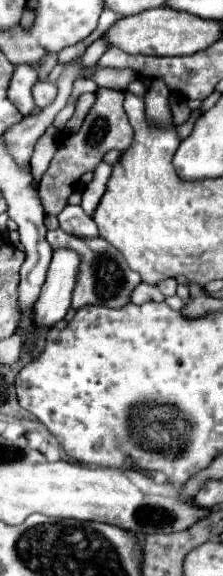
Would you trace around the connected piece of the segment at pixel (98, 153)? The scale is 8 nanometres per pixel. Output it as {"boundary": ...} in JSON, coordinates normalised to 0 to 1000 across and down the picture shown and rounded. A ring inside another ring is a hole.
{"boundary":[[[435,153],[426,160],[435,174],[399,191],[390,205],[372,208],[363,222],[345,226],[345,233],[291,236],[283,247],[265,247],[256,264],[175,319],[175,344],[202,361],[202,372],[265,372],[300,358],[300,344],[327,333],[363,302],[426,295],[426,288],[453,281],[480,260],[561,260],[578,253],[596,240],[596,222],[552,191],[552,163],[561,163],[552,156]]]}

